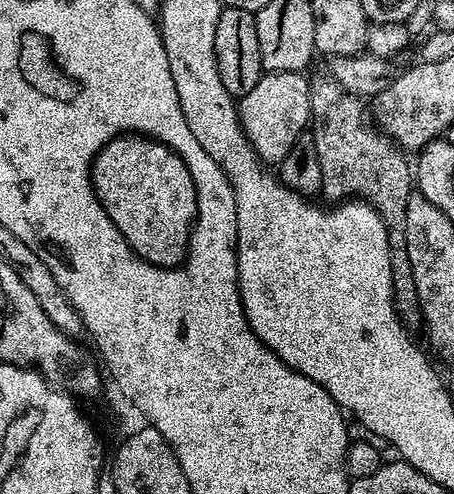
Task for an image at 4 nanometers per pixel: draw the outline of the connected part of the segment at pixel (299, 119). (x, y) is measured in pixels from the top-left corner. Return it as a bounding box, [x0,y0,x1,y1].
[237,72,311,163]

